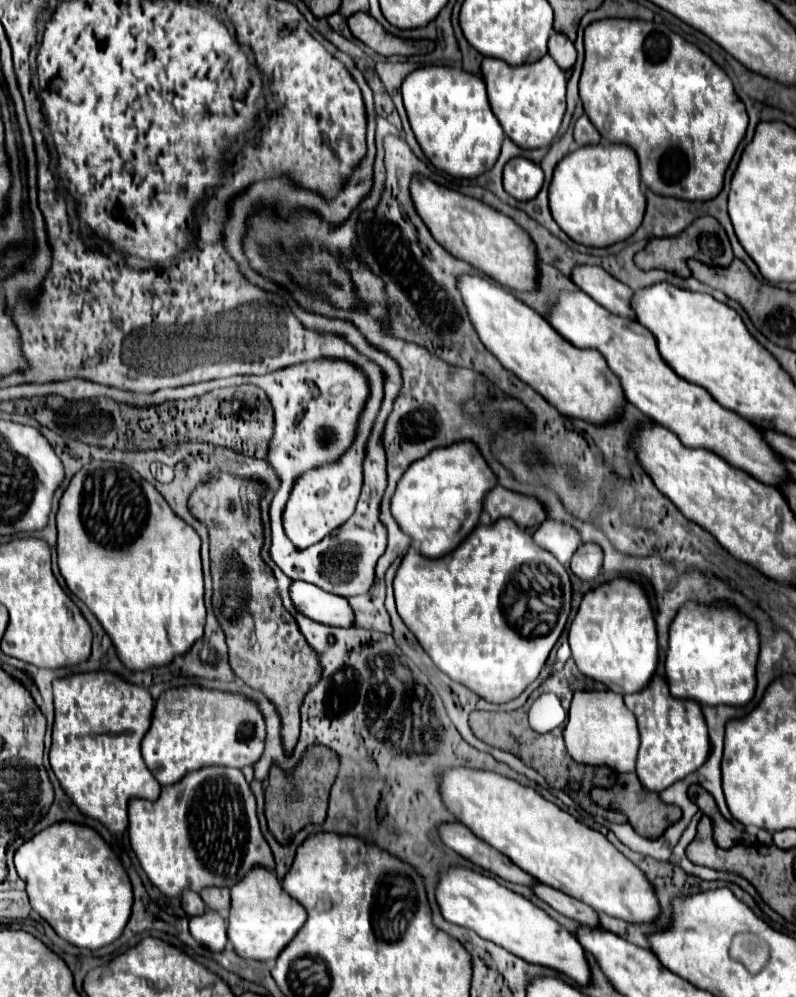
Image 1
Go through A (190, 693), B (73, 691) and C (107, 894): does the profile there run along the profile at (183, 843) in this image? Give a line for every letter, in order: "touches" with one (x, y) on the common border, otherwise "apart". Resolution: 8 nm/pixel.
A: touches (199, 771)
B: touches (139, 799)
C: apart

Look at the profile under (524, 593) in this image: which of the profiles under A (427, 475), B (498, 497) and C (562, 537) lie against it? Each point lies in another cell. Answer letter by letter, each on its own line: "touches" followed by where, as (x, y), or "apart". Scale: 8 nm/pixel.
A: touches (445, 553)
B: touches (512, 522)
C: touches (543, 548)

